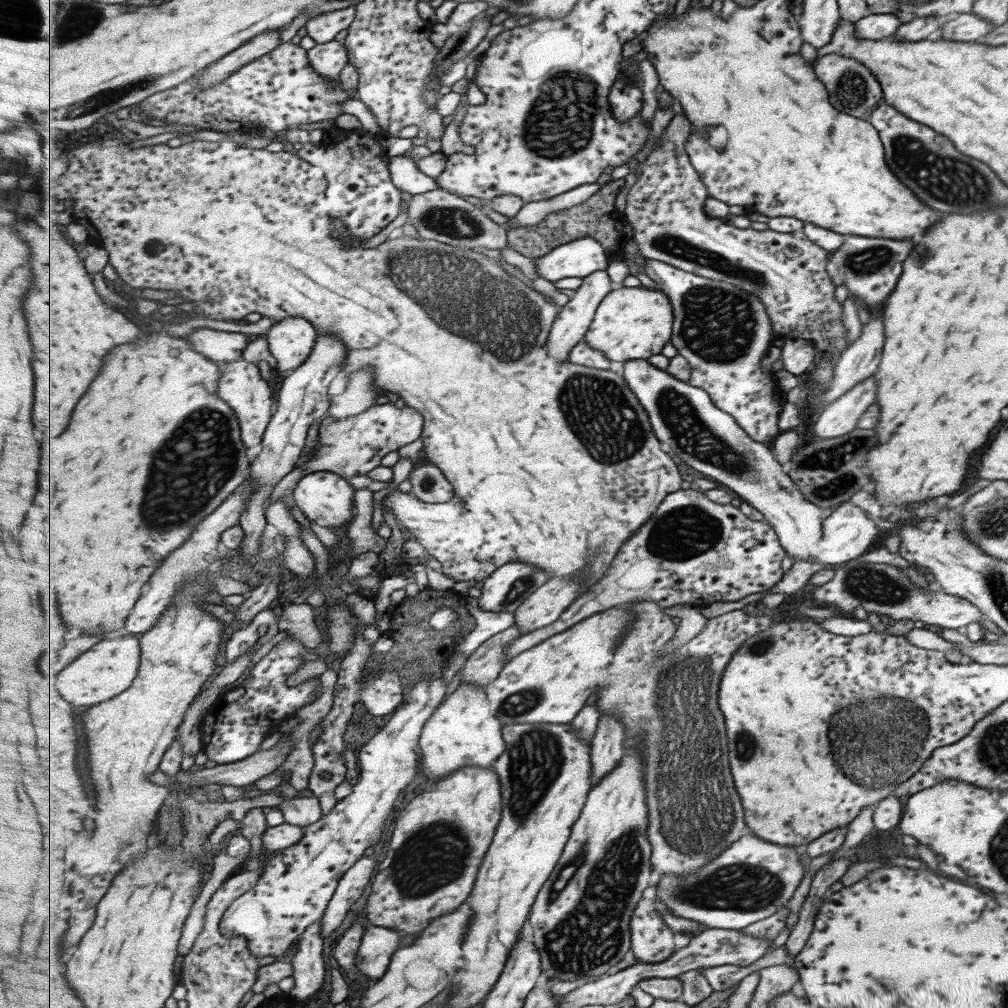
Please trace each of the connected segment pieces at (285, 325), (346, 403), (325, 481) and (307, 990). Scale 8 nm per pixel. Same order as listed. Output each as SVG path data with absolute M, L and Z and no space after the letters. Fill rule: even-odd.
M291 316L278 322L266 333L278 370L298 369L309 358L318 339L318 329L305 318Z
M367 365L363 370L353 371L347 376L344 393L330 400L328 416L331 418L351 418L359 416L371 406L377 405L376 398L383 396L378 390L374 390L375 367Z
M317 471L301 478L294 488L293 496L296 506L305 517L314 520L319 526L339 530L353 520L353 508L357 508L355 494L356 489L345 477L332 472Z
M323 920L311 924L305 932L302 934L302 938L296 944L297 953L293 956L291 963L293 963L293 969L295 969L296 985L291 992L287 992L287 995L299 1002L306 1002L313 1000L327 984L327 964L323 960Z

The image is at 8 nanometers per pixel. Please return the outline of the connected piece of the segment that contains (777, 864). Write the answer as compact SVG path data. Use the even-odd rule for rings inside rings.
M749 832L744 834L731 848L727 848L717 860L703 866L702 870L687 877L668 875L656 887L656 899L665 903L675 915L697 921L707 929L740 929L751 926L759 920L773 916L797 892L801 880L805 878L805 864L801 854L793 847L780 846L759 838Z

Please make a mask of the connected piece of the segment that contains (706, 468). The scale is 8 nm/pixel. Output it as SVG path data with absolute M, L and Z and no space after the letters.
M643 358L625 362L623 374L631 390L650 414L655 434L659 434L659 438L663 438L663 442L667 442L671 450L675 450L674 454L693 469L713 478L716 483L722 483L726 488L735 491L742 500L760 511L764 515L764 520L769 522L777 532L782 546L787 549L787 554L793 555L795 560L811 561L811 555L815 558L815 548L821 542L823 535L821 508L807 502L803 492L787 472L787 466L776 461L771 444L757 442L751 438L736 421L734 415L727 414L727 411L715 406L707 390L689 383L685 376L678 377L669 369L656 368Z

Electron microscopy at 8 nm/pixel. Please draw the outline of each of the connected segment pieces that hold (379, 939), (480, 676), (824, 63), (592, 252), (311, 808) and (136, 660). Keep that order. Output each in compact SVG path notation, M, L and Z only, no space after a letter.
M369 925L359 947L359 954L355 957L359 972L363 972L372 984L376 983L388 971L390 958L398 952L399 946L410 940L403 931Z
M517 625L511 626L489 638L469 657L467 664L462 668L460 682L471 686L485 686L487 688L495 680L503 667L507 664L507 652L505 648L511 641L521 636L521 630Z
M827 54L813 60L814 73L819 74L819 82L827 86L826 94L831 94L831 106L839 106L839 112L861 118L871 106L882 101L881 87L873 73L863 63L853 58L843 58L837 54Z
M585 236L532 258L532 261L537 275L547 281L557 282L569 277L584 280L591 274L607 270L608 254L599 240Z
M294 792L292 800L281 807L285 822L308 827L323 818L322 804L317 798L306 798Z
M118 633L105 636L101 642L95 644L79 656L73 664L69 664L61 676L59 676L59 692L67 702L75 706L93 706L99 702L105 702L109 698L115 698L117 694L125 692L134 684L141 667L141 645L134 635Z

